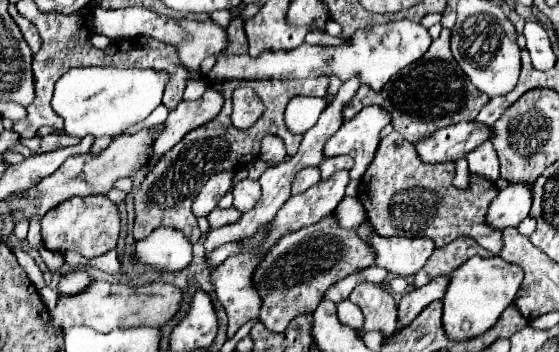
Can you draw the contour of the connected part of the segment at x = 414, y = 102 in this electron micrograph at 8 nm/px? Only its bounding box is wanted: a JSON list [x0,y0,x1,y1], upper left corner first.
[344,28,490,142]

